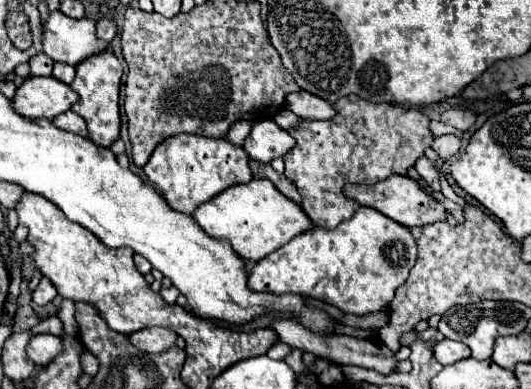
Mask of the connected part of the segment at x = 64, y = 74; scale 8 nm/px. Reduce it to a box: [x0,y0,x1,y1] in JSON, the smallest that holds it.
[54,63,74,83]

